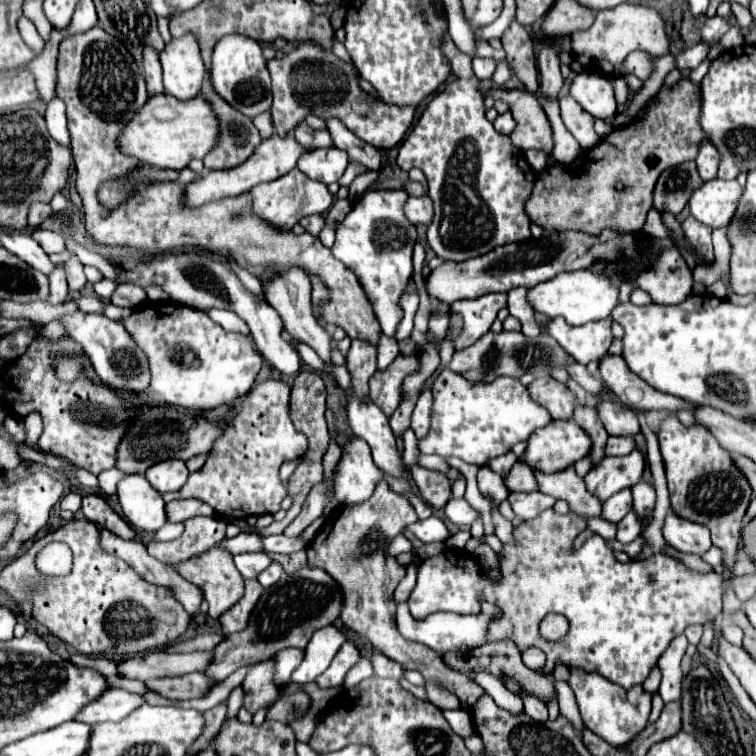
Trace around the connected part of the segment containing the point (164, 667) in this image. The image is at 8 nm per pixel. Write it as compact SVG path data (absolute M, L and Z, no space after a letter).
M147 652L145 656L131 656L117 664L117 676L127 680L149 680L165 676L181 676L203 670L211 662L211 652L193 654L163 654Z

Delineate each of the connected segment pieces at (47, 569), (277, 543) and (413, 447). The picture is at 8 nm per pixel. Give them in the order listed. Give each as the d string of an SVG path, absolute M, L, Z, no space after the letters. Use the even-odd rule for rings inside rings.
M51 542L36 556L36 566L43 574L63 576L71 572L71 550L67 544Z
M279 534L279 536L267 536L263 540L265 544L265 552L297 552L297 550L303 550L307 546L307 542L303 540L303 536L285 536L285 534Z
M405 430L403 434L405 440L405 450L403 450L403 462L407 468L415 466L419 462L419 448L417 448L417 438L413 434L413 430Z

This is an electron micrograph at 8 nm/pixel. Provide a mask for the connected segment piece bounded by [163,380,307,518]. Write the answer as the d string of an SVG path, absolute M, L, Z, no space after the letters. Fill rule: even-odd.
M265 380L251 388L247 396L237 398L235 404L209 410L209 418L223 418L227 422L225 434L213 444L205 466L189 476L179 492L163 494L165 502L175 498L197 496L205 500L217 514L231 518L249 518L261 514L275 514L281 500L287 496L279 480L279 466L285 460L299 458L307 448L307 438L299 434L289 418L291 386L281 380Z

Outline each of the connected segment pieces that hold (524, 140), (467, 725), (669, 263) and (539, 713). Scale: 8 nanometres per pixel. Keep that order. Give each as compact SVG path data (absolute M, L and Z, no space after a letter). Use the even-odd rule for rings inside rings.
M489 88L483 92L483 96L491 96L493 100L503 100L509 104L509 112L517 122L515 132L511 132L509 138L517 148L535 148L543 150L545 154L553 152L553 130L535 94L525 90Z
M443 710L447 722L451 724L453 732L457 732L461 738L469 738L475 734L473 730L473 720L467 710Z
M663 248L645 272L639 272L637 286L651 294L655 304L679 304L691 294L691 270L679 248Z
M525 696L523 698L523 704L525 704L525 712L527 712L529 718L539 720L539 722L545 722L547 720L547 708L543 706L543 702L539 702L539 698Z

